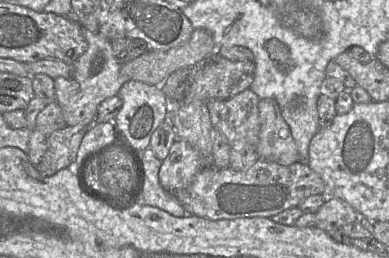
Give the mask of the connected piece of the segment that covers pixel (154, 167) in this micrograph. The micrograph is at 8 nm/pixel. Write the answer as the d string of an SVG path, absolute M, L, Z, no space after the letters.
M148 148L141 152L141 160L144 177L136 199L149 206L160 208L173 216L186 216L185 209L174 194L165 190L159 181L162 161L155 156L154 151Z

